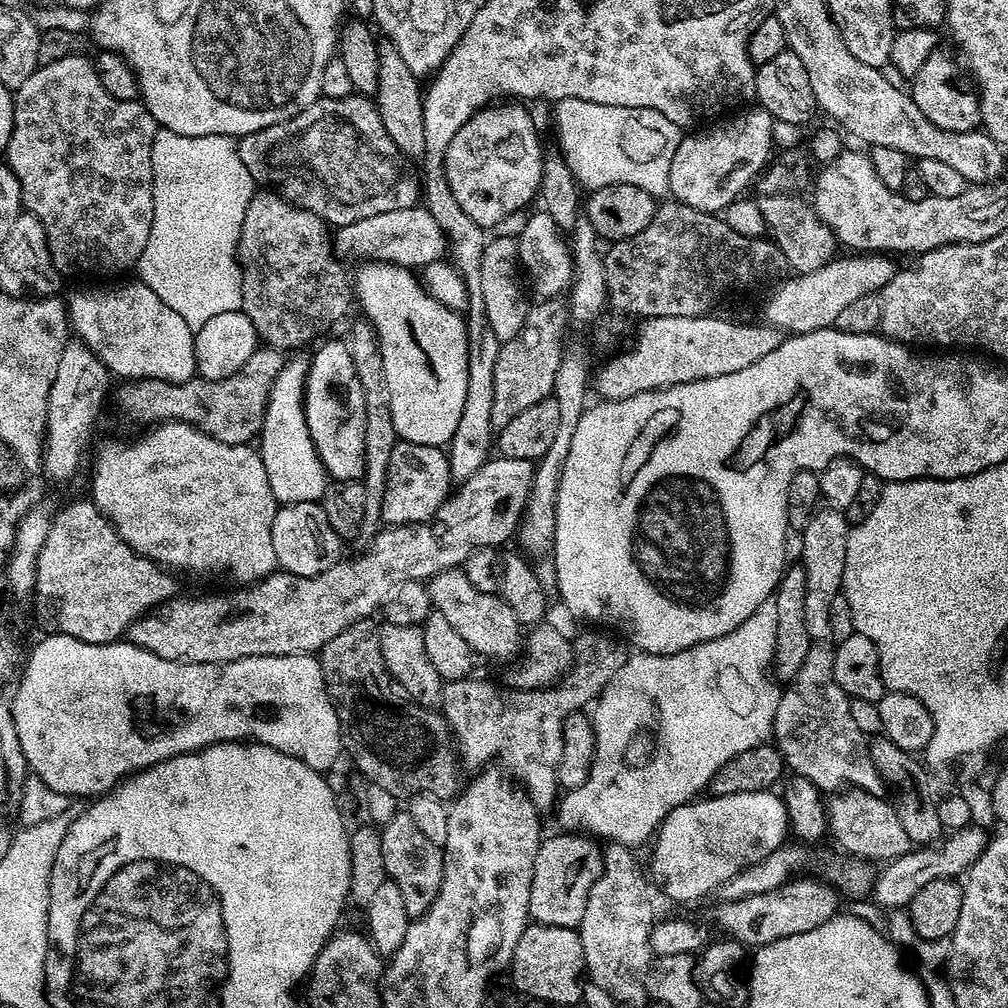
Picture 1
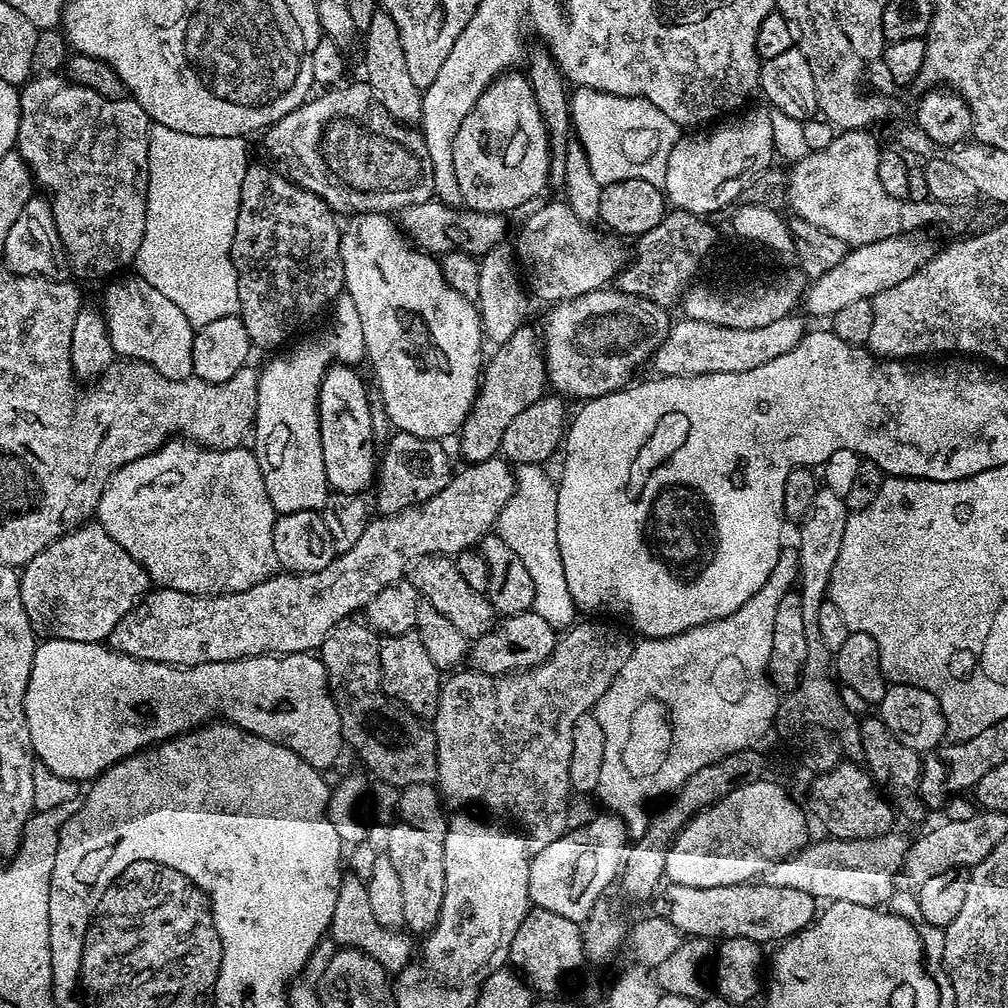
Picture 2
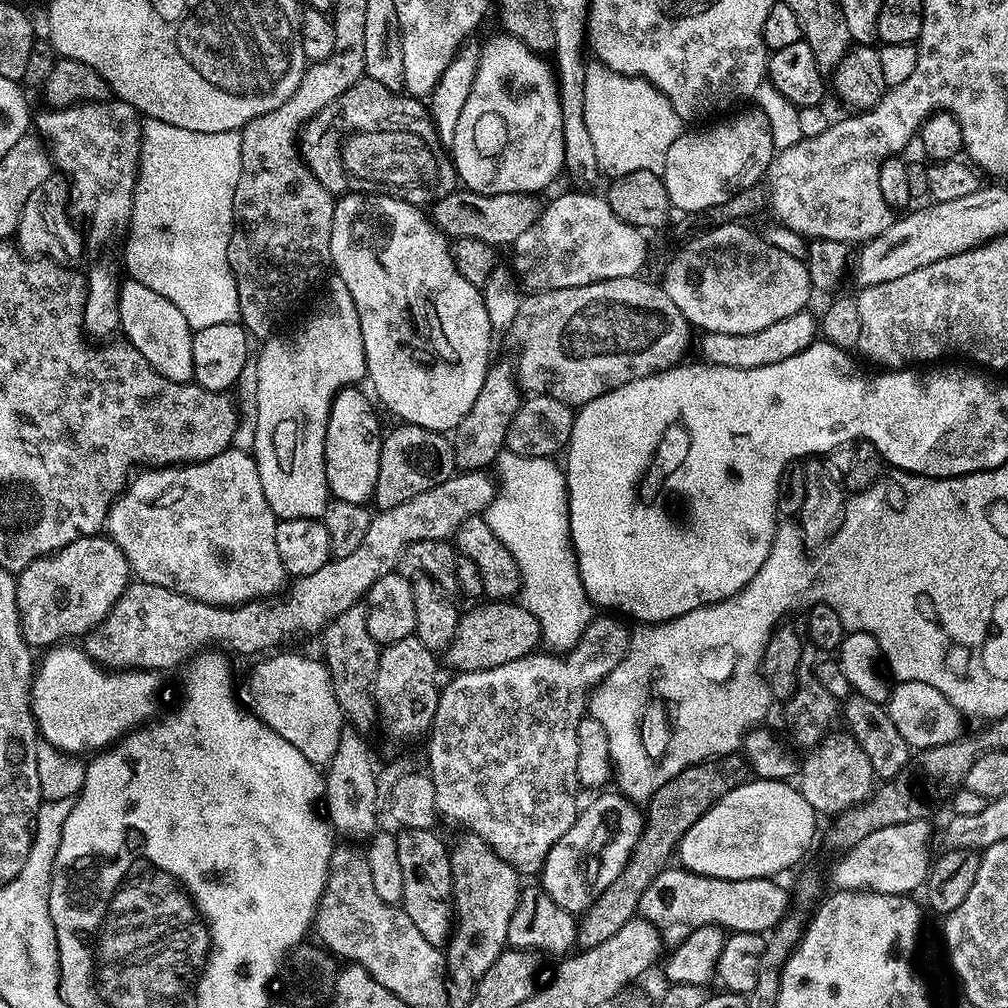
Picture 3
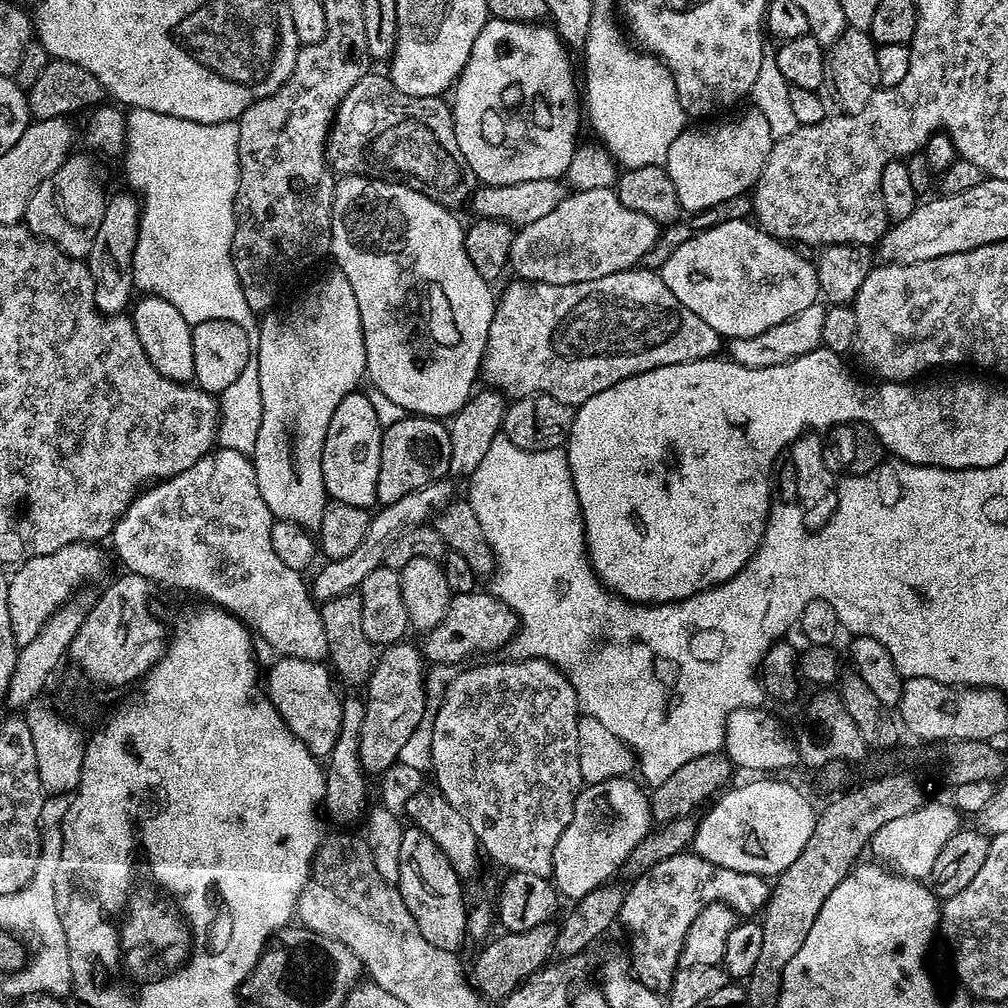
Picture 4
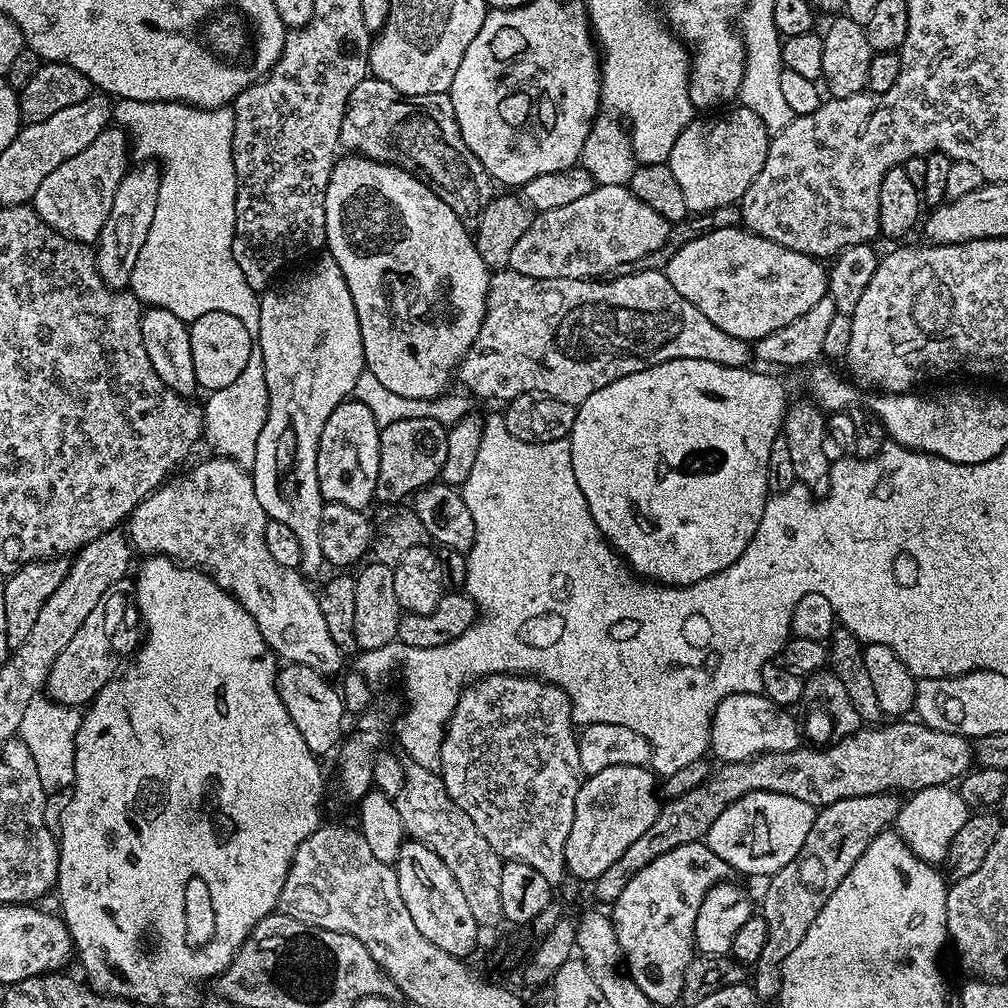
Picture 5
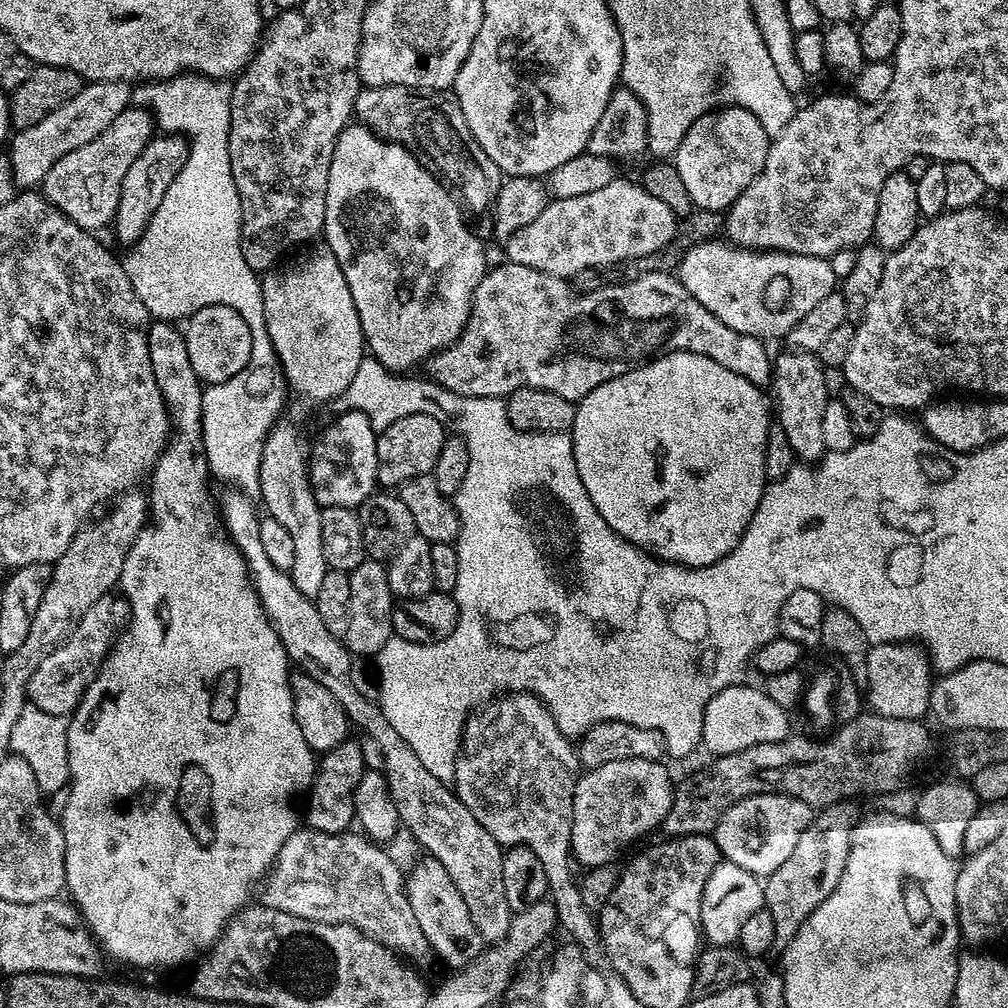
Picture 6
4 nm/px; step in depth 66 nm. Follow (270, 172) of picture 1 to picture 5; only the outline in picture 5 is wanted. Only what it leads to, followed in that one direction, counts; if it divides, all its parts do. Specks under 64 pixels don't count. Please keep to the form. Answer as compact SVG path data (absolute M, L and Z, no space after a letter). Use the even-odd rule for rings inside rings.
M375 78L358 82L344 111L340 143L349 153L365 152L371 159L384 162L401 152L409 160L407 163L413 169L418 168L416 170L439 192L442 202L446 202L462 221L475 222L494 195L492 177L462 138L456 121L456 103L448 92L402 98L390 82ZM400 112L404 113L400 116Z

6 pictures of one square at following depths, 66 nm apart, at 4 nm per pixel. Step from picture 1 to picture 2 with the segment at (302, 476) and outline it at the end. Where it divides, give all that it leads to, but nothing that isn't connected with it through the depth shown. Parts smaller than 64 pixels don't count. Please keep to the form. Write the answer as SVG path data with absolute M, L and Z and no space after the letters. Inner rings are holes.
M341 294L331 312L332 332L312 336L309 340L297 339L296 345L293 343L277 351L273 355L277 356L265 368L259 369L254 451L262 470L262 482L266 482L266 494L270 494L270 502L277 514L320 512L330 491L326 466L322 462L320 437L322 378L333 367L334 362L356 366L366 356L362 321L358 319L354 298Z

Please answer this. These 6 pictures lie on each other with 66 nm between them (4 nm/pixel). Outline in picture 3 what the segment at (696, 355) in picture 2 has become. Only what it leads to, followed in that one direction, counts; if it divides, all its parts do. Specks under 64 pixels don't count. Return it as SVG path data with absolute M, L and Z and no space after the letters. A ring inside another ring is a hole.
M805 310L803 312L799 312L798 314L790 314L790 318L781 318L779 322L773 322L770 326L766 326L766 330L754 330L754 334L718 334L717 332L705 332L703 335L699 337L700 340L700 356L705 365L715 366L717 368L721 368L722 366L734 366L734 370L754 370L758 366L766 366L770 367L774 362L782 362L786 358L790 358L791 360L794 358L794 354L802 354L802 350L806 350L810 347L811 344L817 339L818 336L818 320L814 315L811 316L811 311Z

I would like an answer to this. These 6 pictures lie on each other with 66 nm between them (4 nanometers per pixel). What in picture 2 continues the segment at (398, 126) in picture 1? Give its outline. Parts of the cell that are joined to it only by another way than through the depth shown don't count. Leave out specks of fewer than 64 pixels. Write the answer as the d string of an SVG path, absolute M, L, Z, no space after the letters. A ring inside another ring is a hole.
M378 10L374 14L374 18L370 18L370 26L363 29L362 40L364 36L364 76L363 79L372 88L372 97L375 103L382 105L393 116L396 121L405 125L412 126L419 121L420 118L420 98L422 89L414 86L413 80L410 78L410 70L406 67L406 54L402 51L402 34L398 34L398 26L394 26L394 18L390 18L390 14L383 10Z

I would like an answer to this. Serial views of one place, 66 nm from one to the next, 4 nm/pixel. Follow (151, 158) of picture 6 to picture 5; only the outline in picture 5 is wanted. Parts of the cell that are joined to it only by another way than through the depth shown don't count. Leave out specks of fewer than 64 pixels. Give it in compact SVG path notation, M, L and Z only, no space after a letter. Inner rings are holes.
M140 162L137 168L136 165L129 167L122 182L118 182L118 190L114 190L114 206L110 206L110 214L106 214L106 222L94 248L98 272L110 289L124 290L131 285L134 262L138 262L138 254L142 254L142 246L146 246L146 234L150 234L150 222L154 222L161 175L159 163Z

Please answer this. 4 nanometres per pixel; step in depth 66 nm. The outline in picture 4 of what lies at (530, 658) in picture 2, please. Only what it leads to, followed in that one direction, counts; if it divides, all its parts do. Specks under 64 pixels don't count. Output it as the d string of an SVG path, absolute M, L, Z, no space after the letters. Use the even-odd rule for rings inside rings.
M477 590L470 594L453 595L446 610L446 618L438 622L436 628L423 633L418 647L424 653L425 661L436 664L456 664L475 652L496 652L499 648L507 649L512 639L518 634L520 619L508 606L491 591Z

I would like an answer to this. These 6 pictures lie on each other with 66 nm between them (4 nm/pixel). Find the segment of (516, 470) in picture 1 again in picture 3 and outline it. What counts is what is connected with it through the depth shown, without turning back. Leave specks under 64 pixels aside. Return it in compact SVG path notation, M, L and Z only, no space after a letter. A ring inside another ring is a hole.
M460 470L446 482L430 490L422 490L422 494L414 494L414 498L410 502L402 502L402 506L394 506L385 512L377 511L370 522L370 530L366 530L366 538L362 538L362 546L356 547L354 554L329 559L322 570L295 577L279 598L221 606L198 602L181 592L166 590L166 586L129 583L110 614L106 614L104 621L88 633L82 647L91 660L109 670L165 670L176 668L180 663L183 665L213 646L229 653L264 654L287 645L284 643L288 636L295 632L323 633L335 616L361 603L367 597L370 586L374 586L382 574L393 571L399 565L404 549L423 540L451 541L462 522L471 516L481 515L487 509L496 496L496 485L487 471Z

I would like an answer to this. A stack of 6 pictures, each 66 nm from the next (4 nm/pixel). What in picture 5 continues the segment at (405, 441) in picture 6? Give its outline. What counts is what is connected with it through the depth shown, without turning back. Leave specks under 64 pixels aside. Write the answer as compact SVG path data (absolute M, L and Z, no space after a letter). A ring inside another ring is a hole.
M402 416L390 422L390 426L380 429L380 449L378 450L378 482L375 499L381 500L384 506L396 506L404 499L415 497L420 489L433 483L442 470L442 462L446 462L446 438L448 428L439 424L434 418L421 416Z

